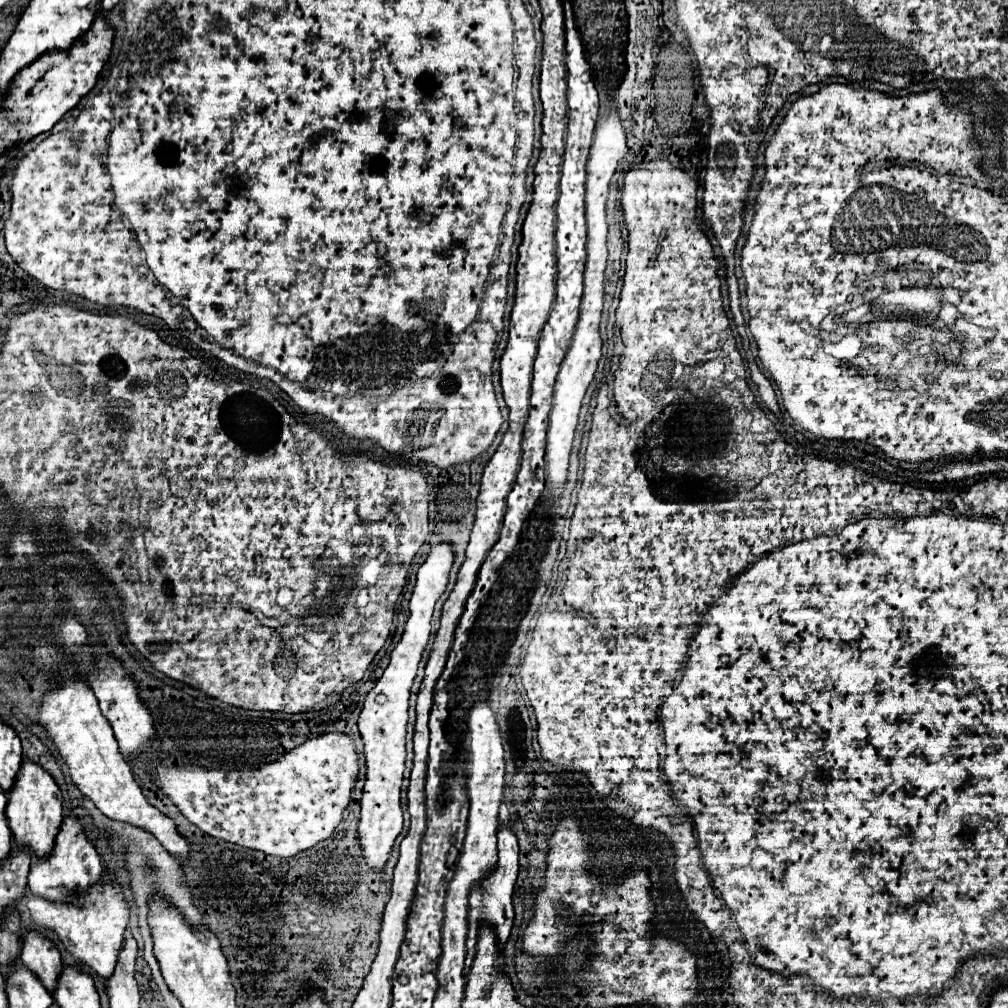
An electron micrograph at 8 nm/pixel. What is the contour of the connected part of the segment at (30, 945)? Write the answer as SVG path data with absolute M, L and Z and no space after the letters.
M28 932L24 936L20 962L28 970L32 970L36 974L36 978L44 984L44 988L50 994L56 990L56 984L58 984L58 978L60 978L60 970L64 966L62 966L58 948L46 936L36 934L36 932Z

